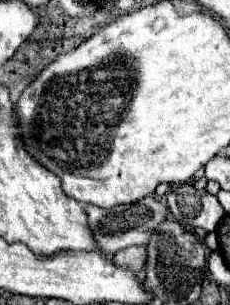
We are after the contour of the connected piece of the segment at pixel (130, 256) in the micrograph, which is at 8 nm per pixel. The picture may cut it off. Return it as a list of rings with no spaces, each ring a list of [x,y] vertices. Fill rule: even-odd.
[[[139,245],[139,247],[129,247],[129,249],[121,249],[119,253],[113,255],[113,263],[117,263],[123,269],[129,269],[135,273],[135,277],[139,279],[141,285],[145,285],[145,259],[147,259],[147,247]]]

